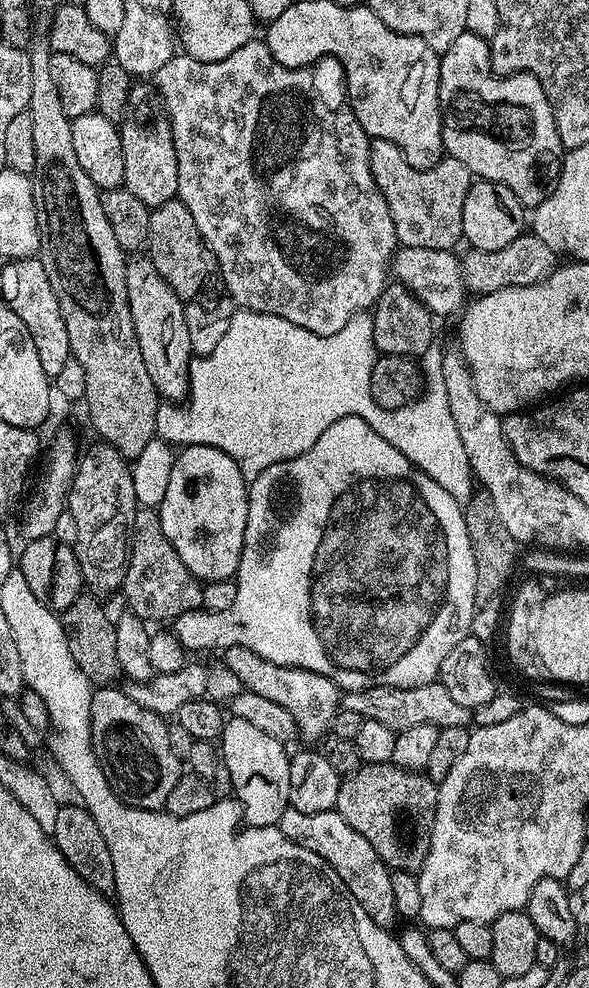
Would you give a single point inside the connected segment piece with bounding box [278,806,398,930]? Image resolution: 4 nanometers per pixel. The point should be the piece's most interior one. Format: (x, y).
(328, 834)

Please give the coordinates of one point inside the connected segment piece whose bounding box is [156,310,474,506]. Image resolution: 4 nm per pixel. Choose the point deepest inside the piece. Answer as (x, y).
(268, 391)

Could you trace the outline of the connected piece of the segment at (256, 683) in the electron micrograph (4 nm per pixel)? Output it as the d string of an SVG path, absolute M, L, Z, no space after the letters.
M234 645L233 648L223 649L223 665L230 669L241 680L243 687L254 694L262 694L270 702L276 702L292 716L297 729L308 740L316 740L323 732L327 733L332 727L334 707L332 708L332 692L334 685L330 678L322 674L314 674L305 668L287 668L278 666L258 654L254 650L246 650L246 646Z

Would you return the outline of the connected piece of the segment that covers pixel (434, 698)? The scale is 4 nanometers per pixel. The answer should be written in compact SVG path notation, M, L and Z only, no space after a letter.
M439 682L414 686L413 688L371 688L368 692L344 692L342 708L354 710L364 716L365 720L383 722L396 733L410 730L410 726L429 724L435 728L458 726L468 728L470 724L470 709L457 702L450 690Z

